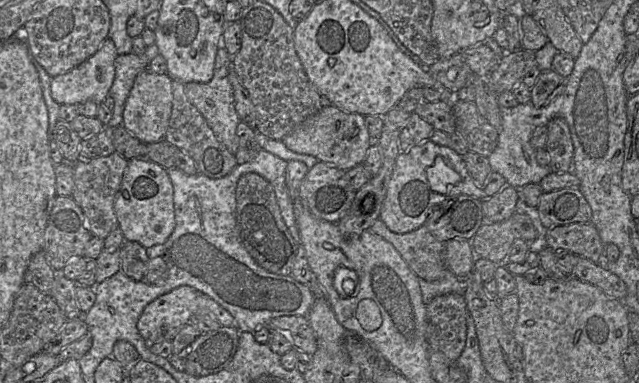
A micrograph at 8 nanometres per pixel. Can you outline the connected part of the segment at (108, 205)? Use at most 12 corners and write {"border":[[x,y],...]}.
{"border":[[128,161],[73,163],[71,197],[92,236],[119,227],[114,202]]}

